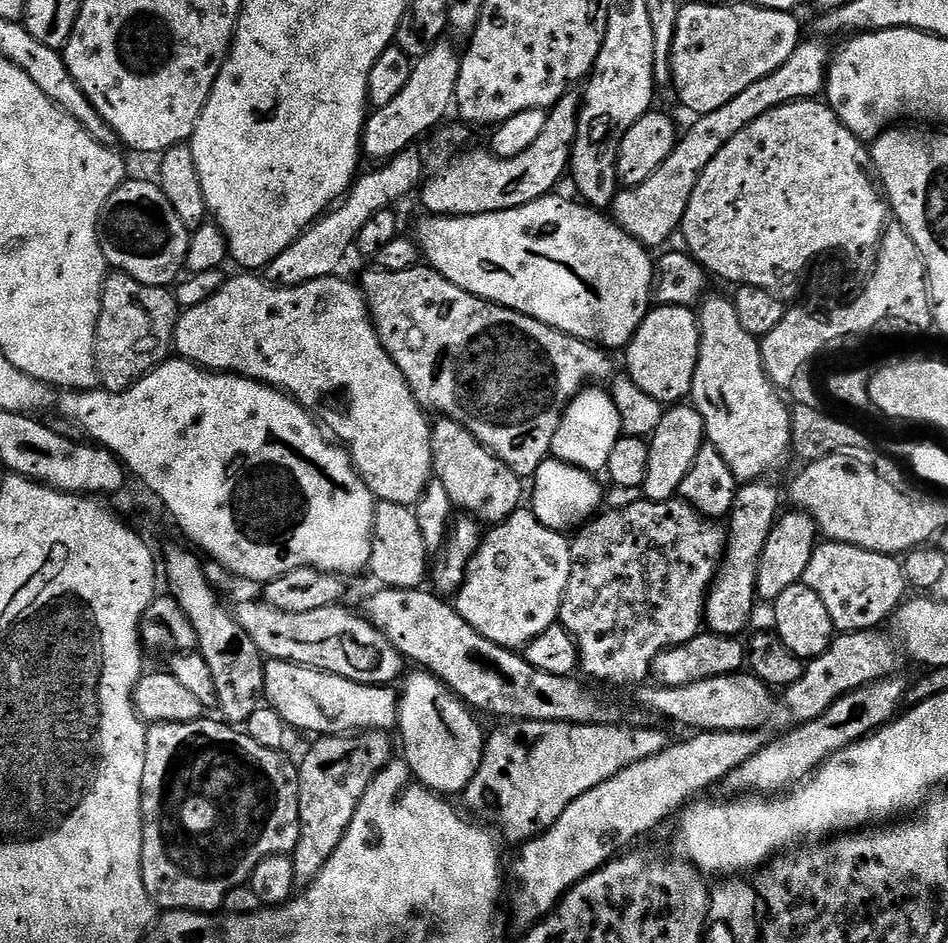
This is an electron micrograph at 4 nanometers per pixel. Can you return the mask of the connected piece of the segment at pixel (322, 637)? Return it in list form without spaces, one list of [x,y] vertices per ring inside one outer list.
[[[257,598],[257,600],[242,601],[237,608],[234,608],[234,615],[242,630],[246,630],[250,638],[254,638],[254,646],[258,646],[260,655],[268,660],[288,660],[291,664],[301,664],[307,668],[338,674],[359,684],[395,685],[397,683],[395,680],[399,681],[405,675],[404,655],[394,647],[390,638],[386,638],[386,634],[382,634],[363,614],[359,611],[351,612],[344,607],[340,604],[331,604],[322,610],[306,610],[306,614],[290,614]]]

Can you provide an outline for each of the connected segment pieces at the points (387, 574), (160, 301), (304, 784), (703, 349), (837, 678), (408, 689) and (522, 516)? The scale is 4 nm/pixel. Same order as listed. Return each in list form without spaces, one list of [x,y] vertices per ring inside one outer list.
[[[379,501],[376,505],[374,530],[372,531],[372,553],[367,571],[385,588],[418,588],[430,576],[430,553],[422,539],[418,518],[412,508],[398,502]]]
[[[109,271],[104,277],[104,289],[100,299],[100,317],[96,323],[96,375],[99,383],[109,392],[125,392],[131,384],[137,384],[146,373],[151,372],[158,364],[163,364],[169,359],[174,348],[174,333],[176,331],[176,321],[178,319],[178,309],[176,297],[168,288],[151,288],[134,278],[127,276],[125,272]]]
[[[388,732],[322,736],[305,754],[304,761],[299,761],[300,837],[298,846],[290,853],[297,889],[309,888],[318,874],[322,874],[334,850],[338,850],[372,780],[387,764],[393,763],[390,737]]]
[[[710,296],[698,308],[700,349],[690,404],[702,418],[707,443],[713,444],[722,458],[726,458],[726,466],[730,466],[737,481],[756,482],[767,477],[764,476],[767,472],[774,471],[783,462],[784,455],[789,455],[792,448],[792,414],[789,405],[784,405],[784,400],[780,397],[783,395],[766,374],[760,340],[751,336],[746,326],[742,326],[735,303],[729,297],[727,300],[724,296]]]
[[[875,631],[837,635],[826,651],[805,663],[802,678],[798,678],[794,686],[783,689],[782,692],[783,707],[784,704],[788,707],[788,712],[796,719],[797,725],[818,718],[826,710],[830,710],[833,702],[848,692],[873,684],[874,681],[891,676],[897,671],[895,654],[888,649],[887,642],[879,640],[876,635]]]
[[[416,670],[410,676],[403,681],[404,692],[402,688],[399,693],[398,733],[404,743],[403,763],[407,764],[413,777],[425,784],[431,792],[445,798],[455,797],[455,792],[456,795],[463,793],[474,774],[478,774],[484,753],[485,729],[476,725],[477,717],[468,705],[437,676],[423,670]]]
[[[521,506],[483,533],[478,550],[468,564],[464,583],[455,593],[454,607],[462,618],[466,618],[466,622],[470,622],[470,626],[474,626],[474,630],[478,630],[478,634],[482,634],[482,638],[490,638],[490,642],[503,648],[523,650],[542,634],[542,630],[557,623],[564,591],[570,582],[571,565],[572,545],[569,537],[542,526],[531,510]]]

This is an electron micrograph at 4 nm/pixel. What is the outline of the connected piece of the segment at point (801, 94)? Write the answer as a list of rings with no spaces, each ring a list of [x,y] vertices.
[[[821,41],[801,42],[794,54],[776,72],[766,78],[754,82],[754,86],[746,86],[738,98],[730,98],[726,106],[718,106],[718,110],[697,115],[696,120],[688,128],[688,133],[681,135],[676,141],[674,150],[662,162],[662,166],[646,182],[633,188],[624,188],[617,192],[610,205],[610,216],[619,228],[629,232],[632,237],[649,250],[663,249],[672,235],[680,232],[680,224],[686,214],[686,206],[692,197],[694,186],[698,186],[700,175],[706,170],[709,162],[738,134],[738,130],[746,130],[754,118],[766,114],[783,104],[795,100],[811,100],[819,97],[826,88],[826,73],[830,63],[830,52],[820,44]]]

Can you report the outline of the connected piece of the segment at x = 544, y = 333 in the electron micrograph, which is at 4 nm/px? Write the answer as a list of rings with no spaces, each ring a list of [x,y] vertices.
[[[376,266],[373,267],[373,272],[368,272],[364,276],[364,284],[362,283],[364,299],[368,301],[368,312],[372,316],[372,325],[376,327],[376,333],[386,354],[390,354],[390,358],[394,358],[398,370],[402,370],[414,398],[419,402],[421,408],[429,413],[437,412],[435,414],[437,417],[453,420],[466,430],[470,430],[470,434],[474,434],[476,441],[483,448],[489,448],[502,462],[506,462],[506,466],[510,466],[510,470],[514,470],[514,474],[518,474],[521,478],[535,476],[538,466],[542,466],[542,462],[549,459],[554,442],[554,430],[558,430],[558,422],[562,422],[566,406],[589,382],[608,382],[613,379],[612,360],[608,357],[611,355],[600,345],[591,344],[582,338],[574,338],[554,326],[546,326],[546,322],[538,322],[533,316],[527,316],[501,304],[478,298],[474,293],[462,290],[462,286],[450,282],[430,266],[420,267],[413,266],[401,272],[391,272]]]

